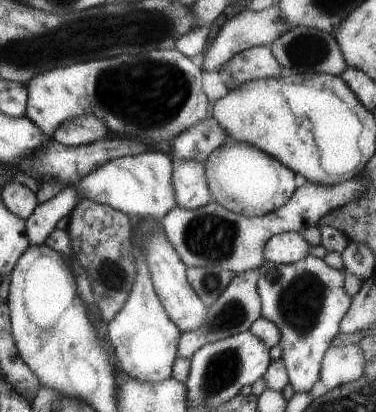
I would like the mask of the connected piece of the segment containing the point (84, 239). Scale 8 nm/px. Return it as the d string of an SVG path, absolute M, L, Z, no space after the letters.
M83 199L68 215L68 225L65 230L69 236L71 250L89 282L93 304L101 320L107 324L123 308L137 272L131 250L129 217L101 202Z

